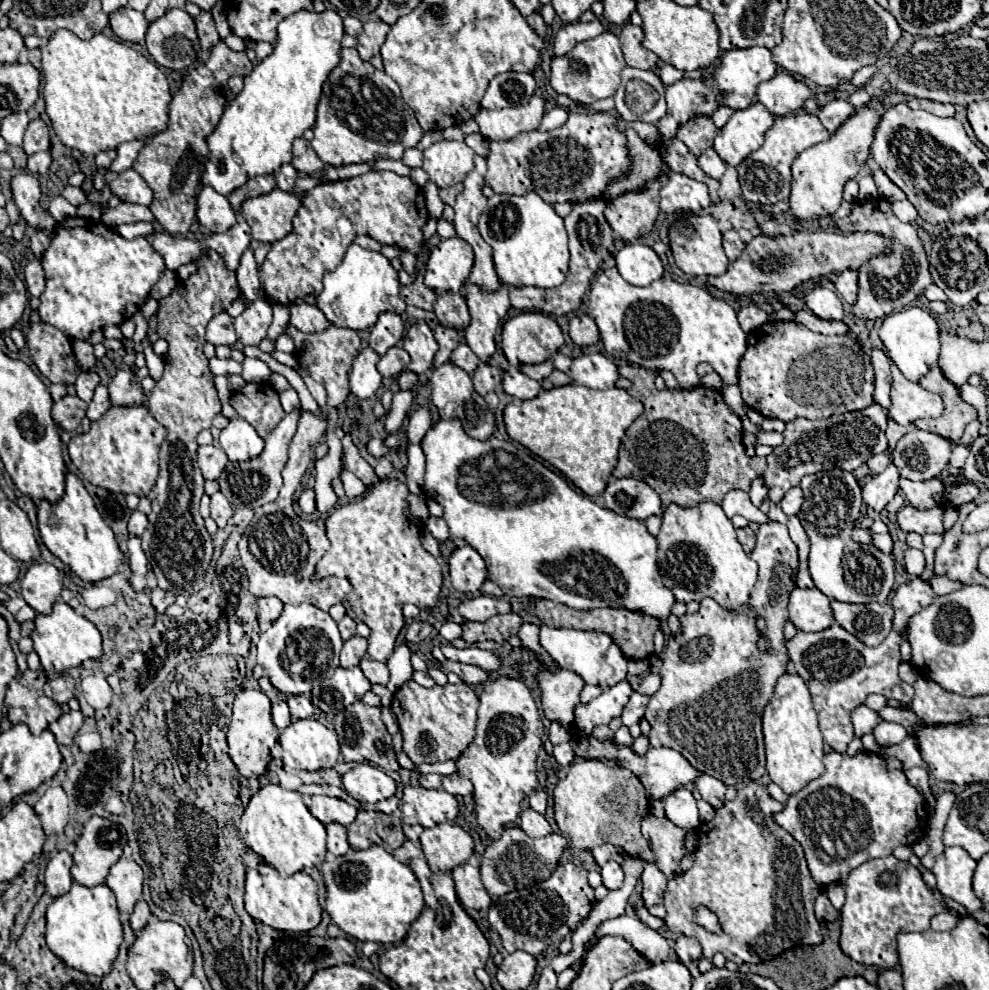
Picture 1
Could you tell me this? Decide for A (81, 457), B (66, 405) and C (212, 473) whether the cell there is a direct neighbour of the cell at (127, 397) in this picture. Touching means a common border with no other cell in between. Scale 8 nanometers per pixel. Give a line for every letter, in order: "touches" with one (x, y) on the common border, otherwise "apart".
A: touches (129, 405)
B: apart
C: apart

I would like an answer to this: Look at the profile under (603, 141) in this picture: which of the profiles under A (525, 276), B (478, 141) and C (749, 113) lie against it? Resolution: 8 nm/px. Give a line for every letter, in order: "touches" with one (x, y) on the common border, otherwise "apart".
A: touches (526, 193)
B: touches (488, 149)
C: apart

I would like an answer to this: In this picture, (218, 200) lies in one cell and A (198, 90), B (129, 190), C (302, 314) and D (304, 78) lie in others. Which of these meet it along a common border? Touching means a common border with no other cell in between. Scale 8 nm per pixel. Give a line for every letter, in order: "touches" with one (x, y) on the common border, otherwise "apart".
A: touches (196, 202)
B: apart
C: apart
D: touches (215, 190)

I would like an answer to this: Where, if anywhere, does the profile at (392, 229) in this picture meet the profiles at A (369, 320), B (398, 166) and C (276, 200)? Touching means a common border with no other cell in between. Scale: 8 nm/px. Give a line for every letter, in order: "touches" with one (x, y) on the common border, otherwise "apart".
A: touches (332, 269)
B: touches (391, 171)
C: touches (291, 222)

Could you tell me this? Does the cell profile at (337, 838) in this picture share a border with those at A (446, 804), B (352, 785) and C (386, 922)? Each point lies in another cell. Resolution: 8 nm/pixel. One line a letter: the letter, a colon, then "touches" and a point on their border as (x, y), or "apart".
A: apart
B: apart
C: touches (342, 855)

